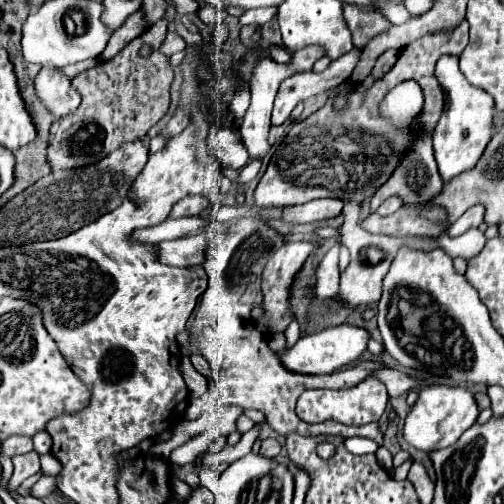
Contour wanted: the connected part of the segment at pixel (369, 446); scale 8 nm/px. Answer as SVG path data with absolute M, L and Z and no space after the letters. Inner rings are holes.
M350 437L345 440L345 448L355 455L375 453L379 446L371 439Z

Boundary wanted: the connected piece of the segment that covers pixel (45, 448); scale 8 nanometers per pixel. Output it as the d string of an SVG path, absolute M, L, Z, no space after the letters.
M40 431L33 436L34 450L40 455L51 452L52 438L47 431Z

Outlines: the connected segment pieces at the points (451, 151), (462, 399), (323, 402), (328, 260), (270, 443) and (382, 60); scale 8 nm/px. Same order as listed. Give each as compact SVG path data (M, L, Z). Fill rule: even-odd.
M444 56L436 64L436 78L444 88L448 106L434 132L434 156L444 182L452 180L460 172L470 170L482 156L486 144L494 134L494 100L488 92L472 86L458 68L456 56Z
M426 386L420 390L418 400L406 418L404 438L424 452L448 448L476 422L478 414L480 410L474 394L464 386Z
M366 378L354 388L348 390L308 390L298 398L296 414L304 422L324 422L324 420L338 420L342 424L366 424L380 420L384 414L384 408L388 404L388 394L386 386L378 378Z
M338 244L332 246L332 250L324 256L320 268L318 268L318 284L316 284L316 296L320 300L334 300L340 302L340 272L338 272Z
M268 438L262 442L262 448L260 448L260 454L264 454L266 458L276 458L278 452L280 452L280 442L274 440L274 438Z
M388 50L386 54L382 54L382 56L378 58L378 62L376 62L372 74L374 74L374 76L384 76L384 74L394 66L394 62L396 62L396 54L398 54L396 50Z

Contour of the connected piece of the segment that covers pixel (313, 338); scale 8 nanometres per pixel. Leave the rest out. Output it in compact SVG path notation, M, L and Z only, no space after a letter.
M348 324L330 326L320 332L302 336L294 344L294 348L290 348L288 352L282 354L280 362L284 364L286 370L296 372L296 374L332 374L334 370L356 362L360 358L360 354L366 350L368 338L370 338L370 334L364 328L356 328L356 326L348 326Z

